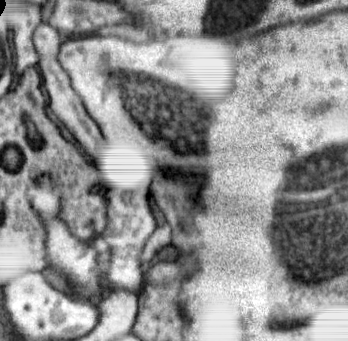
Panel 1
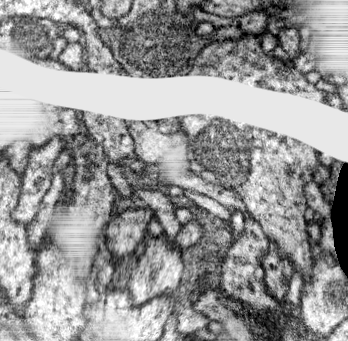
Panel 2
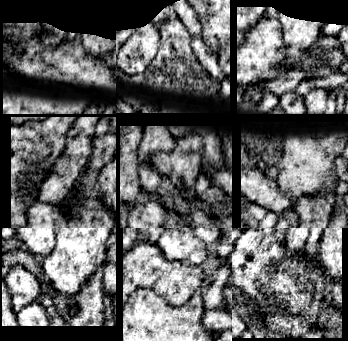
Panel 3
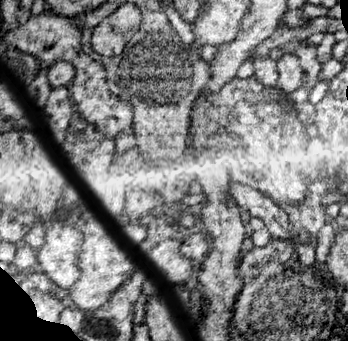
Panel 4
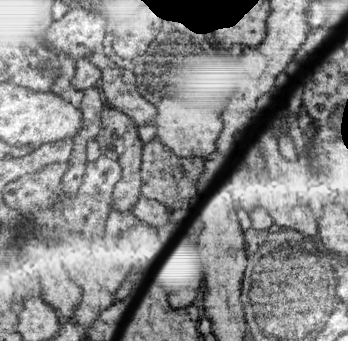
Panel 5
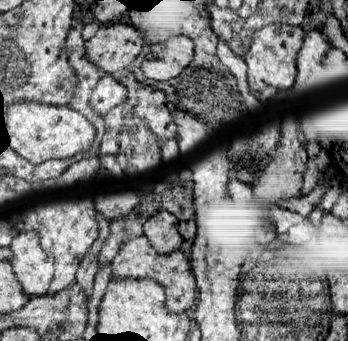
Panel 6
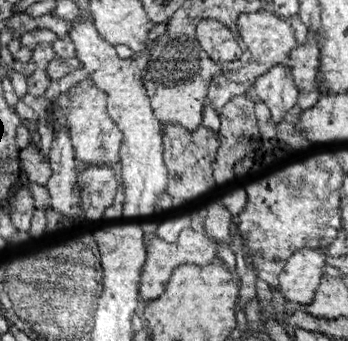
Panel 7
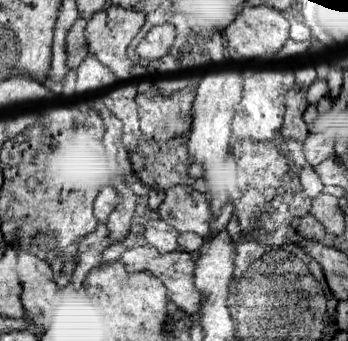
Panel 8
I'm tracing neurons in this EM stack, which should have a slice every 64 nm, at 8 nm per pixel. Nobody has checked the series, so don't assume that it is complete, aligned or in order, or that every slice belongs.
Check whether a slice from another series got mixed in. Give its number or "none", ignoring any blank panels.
1

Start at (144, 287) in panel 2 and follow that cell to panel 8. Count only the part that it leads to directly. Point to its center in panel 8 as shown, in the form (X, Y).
(159, 234)

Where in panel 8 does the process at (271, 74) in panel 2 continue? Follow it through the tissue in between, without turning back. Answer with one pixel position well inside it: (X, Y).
(260, 117)

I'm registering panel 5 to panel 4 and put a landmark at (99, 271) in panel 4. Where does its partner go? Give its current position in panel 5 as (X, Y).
(92, 290)

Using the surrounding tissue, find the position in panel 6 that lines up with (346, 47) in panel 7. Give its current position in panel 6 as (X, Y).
(41, 55)

